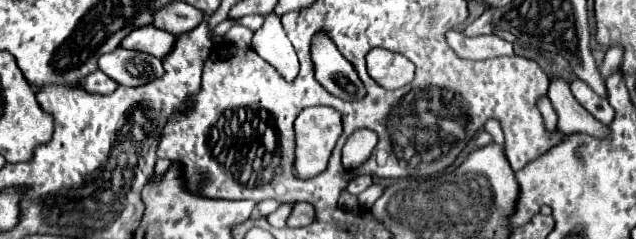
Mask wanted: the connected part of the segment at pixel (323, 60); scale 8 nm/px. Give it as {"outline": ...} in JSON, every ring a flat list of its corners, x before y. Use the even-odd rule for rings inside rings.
{"outline":[[325,32,313,36,311,56,315,78,327,92,341,100,365,96,365,88,357,76,357,70,349,60,343,58,343,54,337,50,337,46,333,46,333,40]]}

